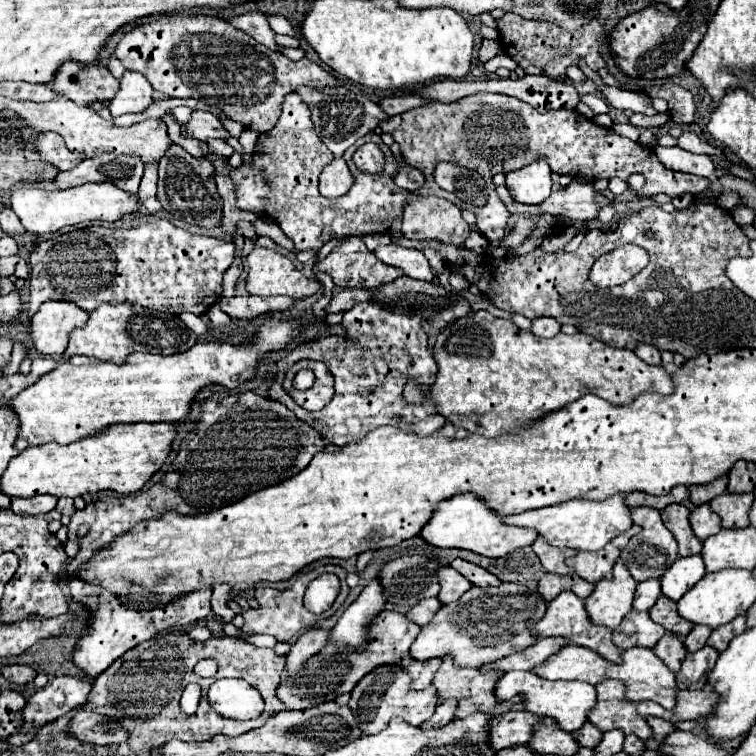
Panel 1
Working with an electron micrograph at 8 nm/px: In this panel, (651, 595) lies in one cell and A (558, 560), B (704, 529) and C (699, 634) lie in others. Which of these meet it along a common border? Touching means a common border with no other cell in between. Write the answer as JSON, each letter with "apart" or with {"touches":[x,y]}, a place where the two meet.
{"A":"apart","B":"apart","C":"apart"}

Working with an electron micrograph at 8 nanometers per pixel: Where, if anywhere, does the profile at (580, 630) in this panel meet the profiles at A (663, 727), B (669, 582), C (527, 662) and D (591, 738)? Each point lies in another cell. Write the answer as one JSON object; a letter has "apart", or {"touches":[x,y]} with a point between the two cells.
{"A":"apart","B":"apart","C":{"touches":[555,636]},"D":"apart"}

